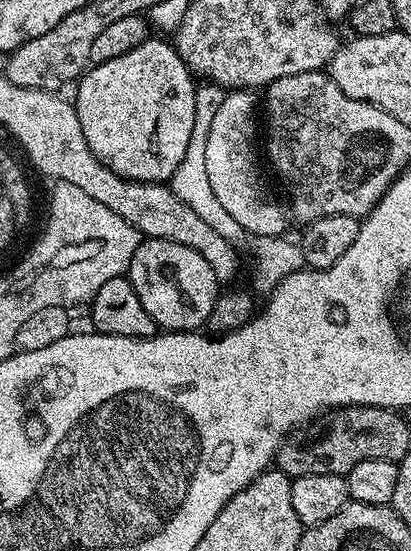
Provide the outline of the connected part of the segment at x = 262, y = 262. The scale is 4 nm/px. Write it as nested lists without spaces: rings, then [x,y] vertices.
[[[208,82],[202,83],[195,90],[195,130],[191,130],[191,142],[187,142],[187,154],[183,154],[183,162],[175,170],[171,187],[180,200],[187,202],[187,206],[191,206],[191,210],[195,210],[195,214],[199,214],[203,222],[207,222],[215,231],[223,234],[223,238],[227,238],[235,245],[243,245],[243,248],[244,240],[247,241],[245,248],[253,259],[253,272],[265,290],[271,290],[283,278],[302,271],[306,267],[306,262],[301,245],[296,239],[289,240],[290,238],[285,236],[249,236],[247,239],[243,226],[239,226],[239,222],[235,222],[231,214],[227,214],[227,210],[215,199],[215,194],[211,191],[211,182],[207,178],[207,134],[211,130],[211,122],[215,119],[215,110],[219,110],[225,94],[226,89]]]

